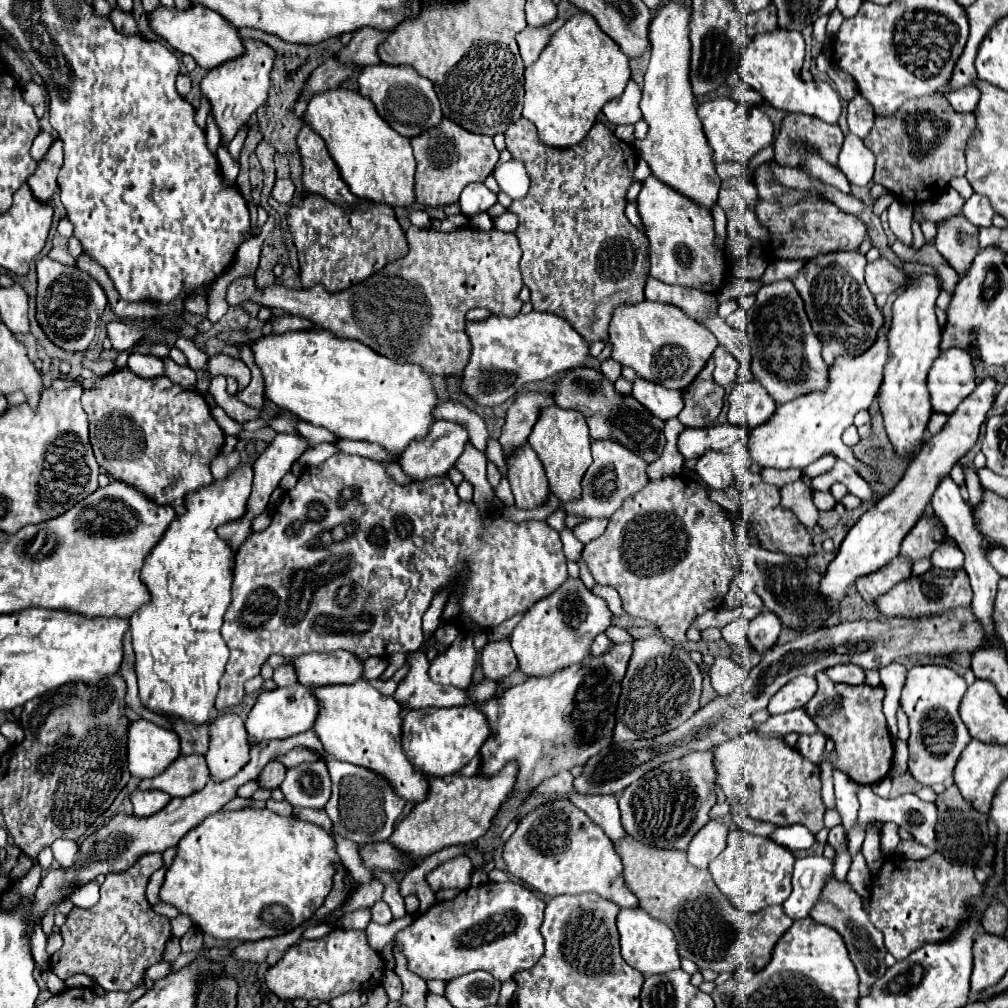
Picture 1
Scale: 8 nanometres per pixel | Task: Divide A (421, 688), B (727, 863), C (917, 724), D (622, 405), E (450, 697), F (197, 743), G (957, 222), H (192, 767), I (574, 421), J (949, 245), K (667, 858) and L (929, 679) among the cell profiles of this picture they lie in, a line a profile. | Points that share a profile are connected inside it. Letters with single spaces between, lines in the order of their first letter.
A E
B
C L
D
F
G J
H
I
K

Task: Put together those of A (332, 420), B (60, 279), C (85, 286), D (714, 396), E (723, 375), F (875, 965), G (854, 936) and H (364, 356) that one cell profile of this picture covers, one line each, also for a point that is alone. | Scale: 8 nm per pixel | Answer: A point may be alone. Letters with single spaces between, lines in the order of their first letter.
A H
B C
D
E
F G

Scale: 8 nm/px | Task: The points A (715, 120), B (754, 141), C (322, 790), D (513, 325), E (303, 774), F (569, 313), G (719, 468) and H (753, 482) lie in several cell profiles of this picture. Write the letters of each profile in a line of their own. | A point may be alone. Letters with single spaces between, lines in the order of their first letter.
A B
C E
D
F
G
H

